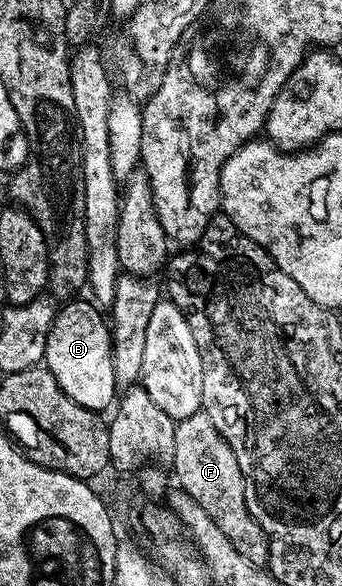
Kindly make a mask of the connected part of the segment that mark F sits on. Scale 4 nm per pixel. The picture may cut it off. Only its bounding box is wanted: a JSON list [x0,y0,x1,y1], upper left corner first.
[172,410,271,568]

